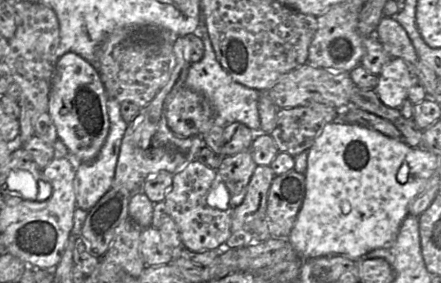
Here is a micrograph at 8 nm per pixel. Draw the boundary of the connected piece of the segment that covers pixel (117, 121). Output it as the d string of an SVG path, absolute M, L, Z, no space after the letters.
M107 99L109 132L97 157L87 163L77 163L74 178L76 206L89 211L112 187L121 142L127 123L120 113L120 103Z

